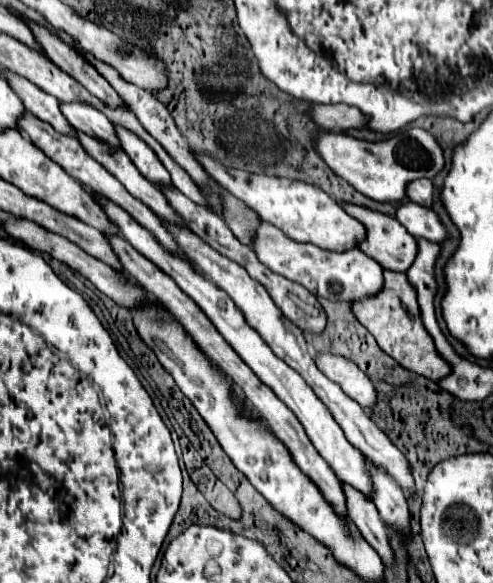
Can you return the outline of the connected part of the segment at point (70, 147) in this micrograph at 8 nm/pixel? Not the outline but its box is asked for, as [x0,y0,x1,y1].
[18,111,186,259]

